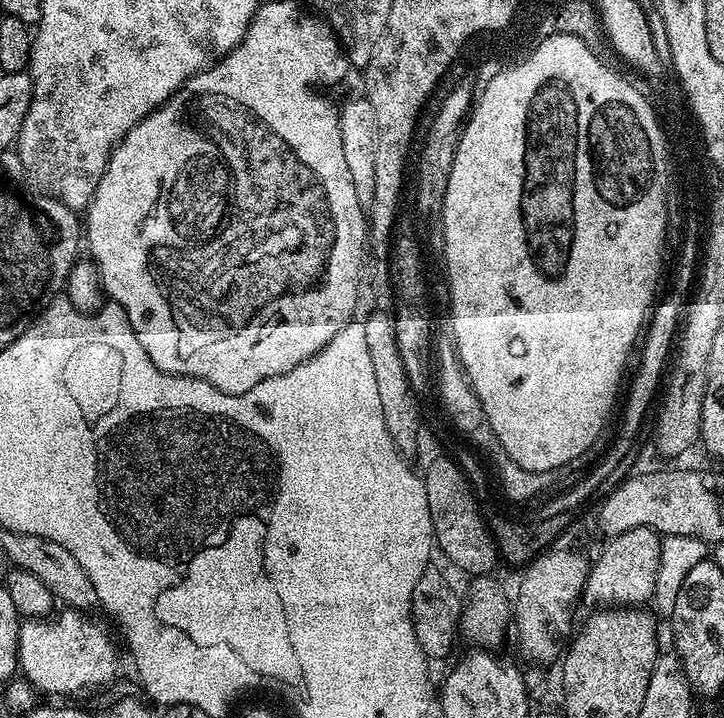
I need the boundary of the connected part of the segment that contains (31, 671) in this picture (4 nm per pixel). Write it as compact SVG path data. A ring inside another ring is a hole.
M60 610L47 618L28 618L20 625L20 637L18 638L18 668L22 673L23 679L27 680L37 693L44 694L49 692L52 696L72 696L75 692L84 692L87 688L100 688L103 684L117 683L120 672L120 652L116 649L116 644L112 641L112 636L108 633L108 628L104 624L99 624L96 620L91 620L91 615L85 614L80 610Z

